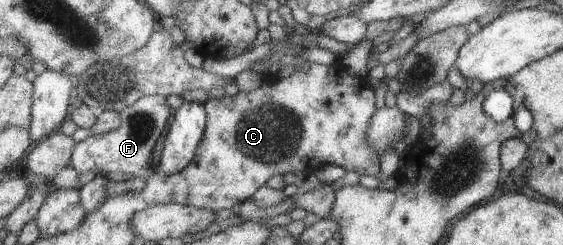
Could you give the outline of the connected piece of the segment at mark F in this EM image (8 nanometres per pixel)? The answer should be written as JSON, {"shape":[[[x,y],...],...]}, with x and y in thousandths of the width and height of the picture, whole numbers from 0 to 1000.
{"shape":[[[279,384],[254,392],[229,433],[222,433],[210,465],[213,506],[204,527],[181,547],[162,543],[130,596],[121,673],[137,706],[163,698],[167,710],[181,714],[199,702],[236,714],[265,665],[268,608],[304,469],[304,445],[297,445],[293,404]]]}

